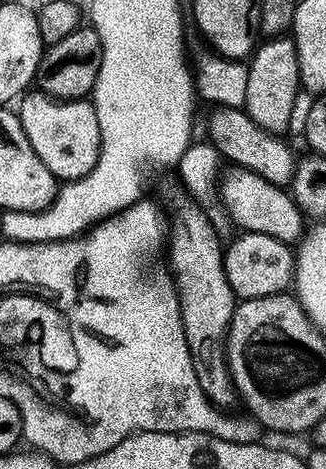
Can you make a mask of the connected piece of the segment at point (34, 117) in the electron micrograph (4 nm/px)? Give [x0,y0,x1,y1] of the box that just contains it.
[17,92,101,183]

